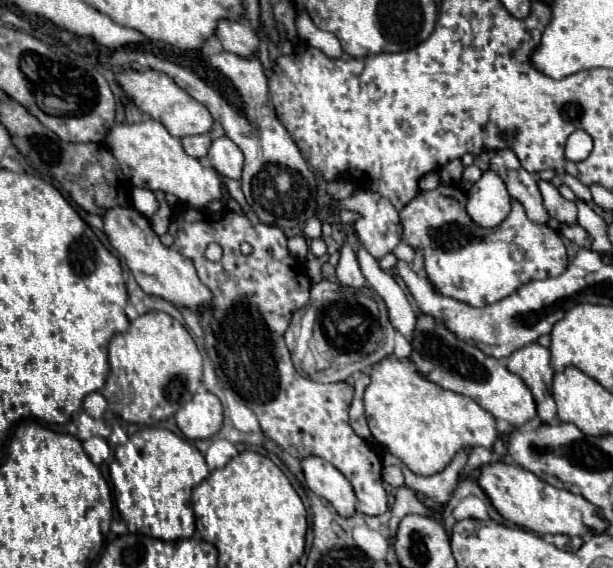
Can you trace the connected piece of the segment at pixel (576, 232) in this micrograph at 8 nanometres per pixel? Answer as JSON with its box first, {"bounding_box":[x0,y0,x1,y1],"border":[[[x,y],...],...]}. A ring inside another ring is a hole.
{"bounding_box":[560,225,592,247],"border":[[[560,225],[560,233],[564,237],[568,237],[570,241],[574,241],[576,245],[580,245],[580,247],[590,247],[592,245],[592,237],[580,225],[572,225],[572,227]]]}

